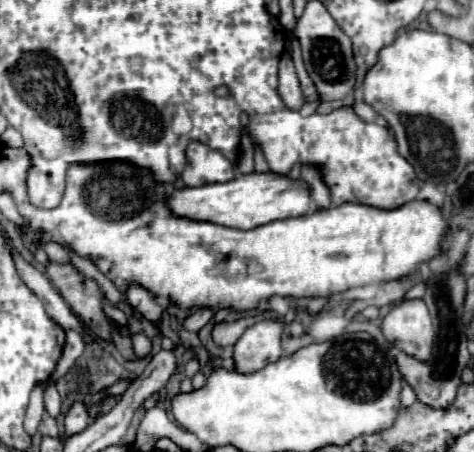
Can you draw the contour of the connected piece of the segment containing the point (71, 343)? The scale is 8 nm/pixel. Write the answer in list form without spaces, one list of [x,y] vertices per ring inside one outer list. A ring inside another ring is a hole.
[[[68,331],[66,333],[66,345],[64,345],[64,351],[62,351],[62,357],[56,365],[56,371],[52,373],[54,381],[58,381],[60,377],[66,375],[66,371],[72,367],[72,363],[82,355],[84,351],[84,343],[82,343],[82,337],[76,333],[76,331]]]

